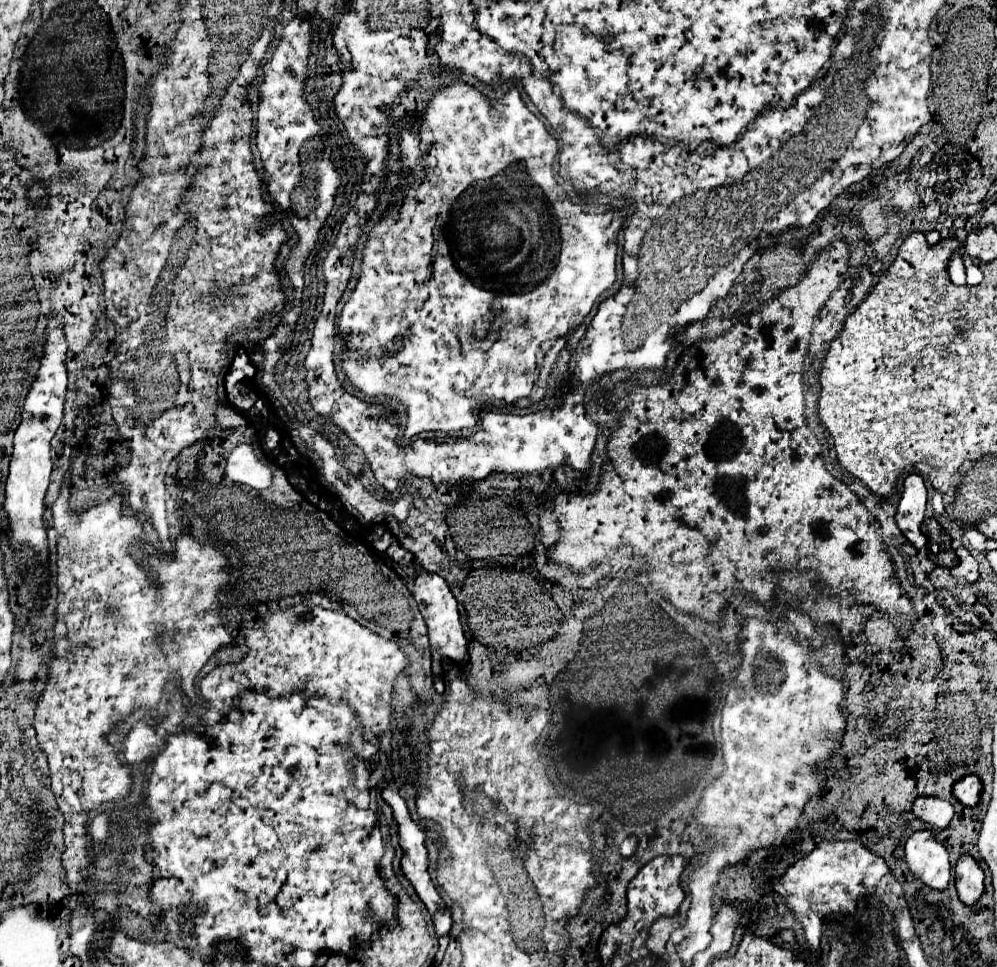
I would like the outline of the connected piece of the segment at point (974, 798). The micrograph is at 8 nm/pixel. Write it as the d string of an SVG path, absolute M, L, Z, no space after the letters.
M965 776L963 780L959 780L955 786L953 786L953 798L957 802L961 802L963 806L969 806L973 808L977 802L979 802L979 796L981 796L981 782L977 776Z

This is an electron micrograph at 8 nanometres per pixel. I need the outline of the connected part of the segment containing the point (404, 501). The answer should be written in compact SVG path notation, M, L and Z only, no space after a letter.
M405 494L405 496L401 496L397 502L385 502L385 504L383 504L383 514L395 516L395 520L401 524L401 522L405 522L405 518L407 518L407 514L409 514L411 500L413 500L411 494Z

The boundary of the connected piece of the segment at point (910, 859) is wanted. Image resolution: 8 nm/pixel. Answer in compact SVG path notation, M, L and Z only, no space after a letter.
M931 830L915 832L905 844L905 862L911 874L931 890L945 890L949 884L951 864L947 850L935 840Z

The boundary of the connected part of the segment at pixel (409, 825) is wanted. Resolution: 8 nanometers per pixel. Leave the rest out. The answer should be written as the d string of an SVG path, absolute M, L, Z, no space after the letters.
M385 788L382 791L382 798L393 808L393 818L395 822L399 824L399 844L403 848L403 858L401 858L401 868L403 868L403 874L407 876L407 880L413 884L417 896L421 898L421 902L425 904L425 908L429 910L431 918L433 918L433 924L435 924L435 934L437 936L447 936L449 934L449 928L451 928L451 910L447 910L447 904L443 902L443 898L439 896L431 876L429 876L429 856L427 856L427 846L425 846L425 840L427 840L427 834L429 834L429 828L427 826L421 826L417 822L411 820L409 816L409 810L407 810L407 804L405 800L399 796L399 793L392 788Z

